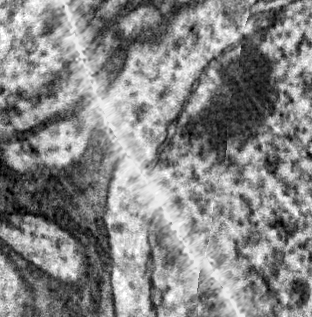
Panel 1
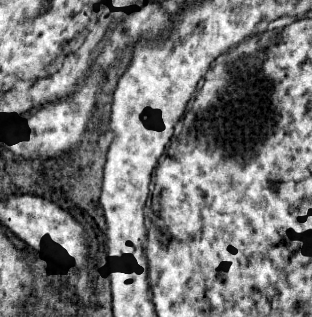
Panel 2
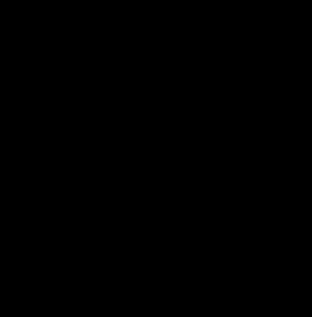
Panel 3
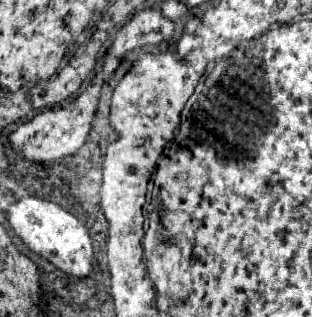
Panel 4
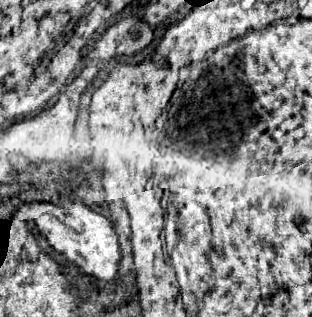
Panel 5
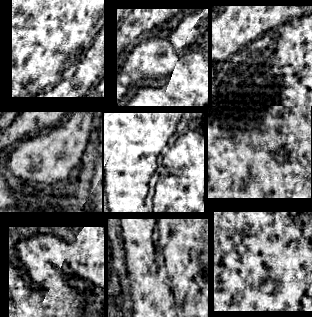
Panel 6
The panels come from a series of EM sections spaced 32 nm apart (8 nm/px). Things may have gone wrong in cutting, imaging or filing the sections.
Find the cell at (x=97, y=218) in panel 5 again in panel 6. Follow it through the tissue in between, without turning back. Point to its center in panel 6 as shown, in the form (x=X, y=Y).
(x=85, y=244)

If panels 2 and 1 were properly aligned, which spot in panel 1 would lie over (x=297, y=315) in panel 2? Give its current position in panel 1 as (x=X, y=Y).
(x=294, y=296)

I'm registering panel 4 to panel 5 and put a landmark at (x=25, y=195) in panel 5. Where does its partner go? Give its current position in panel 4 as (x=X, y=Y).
(x=25, y=194)

